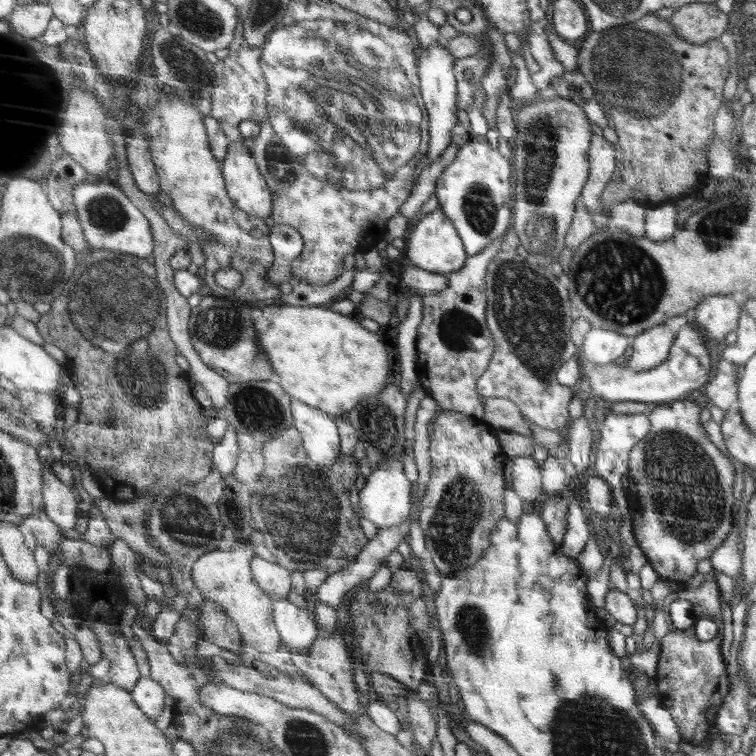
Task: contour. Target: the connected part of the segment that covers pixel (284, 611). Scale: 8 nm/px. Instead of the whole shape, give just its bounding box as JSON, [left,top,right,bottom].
[273,598,316,650]

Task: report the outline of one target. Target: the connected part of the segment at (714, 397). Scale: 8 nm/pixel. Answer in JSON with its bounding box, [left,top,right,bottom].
[703,359,741,411]

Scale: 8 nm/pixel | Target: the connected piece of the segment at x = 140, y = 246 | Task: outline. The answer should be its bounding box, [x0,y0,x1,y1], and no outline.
[73,179,155,258]

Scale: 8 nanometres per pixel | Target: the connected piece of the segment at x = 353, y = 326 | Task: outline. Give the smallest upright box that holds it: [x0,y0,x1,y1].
[256,306,394,417]

